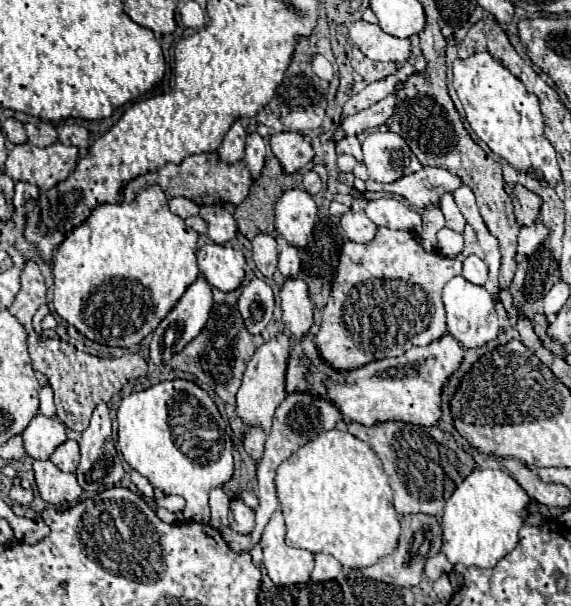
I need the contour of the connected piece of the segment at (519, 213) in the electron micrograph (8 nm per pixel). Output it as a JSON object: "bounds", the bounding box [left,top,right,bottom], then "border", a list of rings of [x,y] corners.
{"bounds":[505,183,541,225],"border":[[[505,183],[505,191],[509,191],[515,207],[515,217],[519,225],[531,225],[541,209],[541,197],[533,191],[527,191],[523,185],[517,183]]]}

